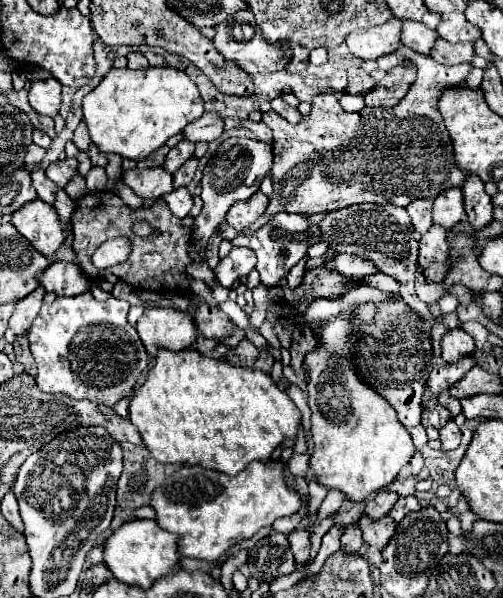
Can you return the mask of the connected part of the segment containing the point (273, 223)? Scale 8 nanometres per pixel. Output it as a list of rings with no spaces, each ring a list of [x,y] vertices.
[[[278,212],[268,224],[264,224],[258,232],[250,234],[250,236],[244,236],[244,234],[238,234],[234,240],[232,240],[233,246],[246,246],[250,250],[256,252],[256,270],[260,274],[260,282],[268,288],[272,286],[280,286],[282,280],[288,276],[290,268],[294,264],[298,264],[300,258],[304,258],[306,254],[306,248],[318,240],[320,236],[320,228],[318,224],[308,224],[308,218],[306,216],[298,216],[298,214],[288,214],[288,212]]]

